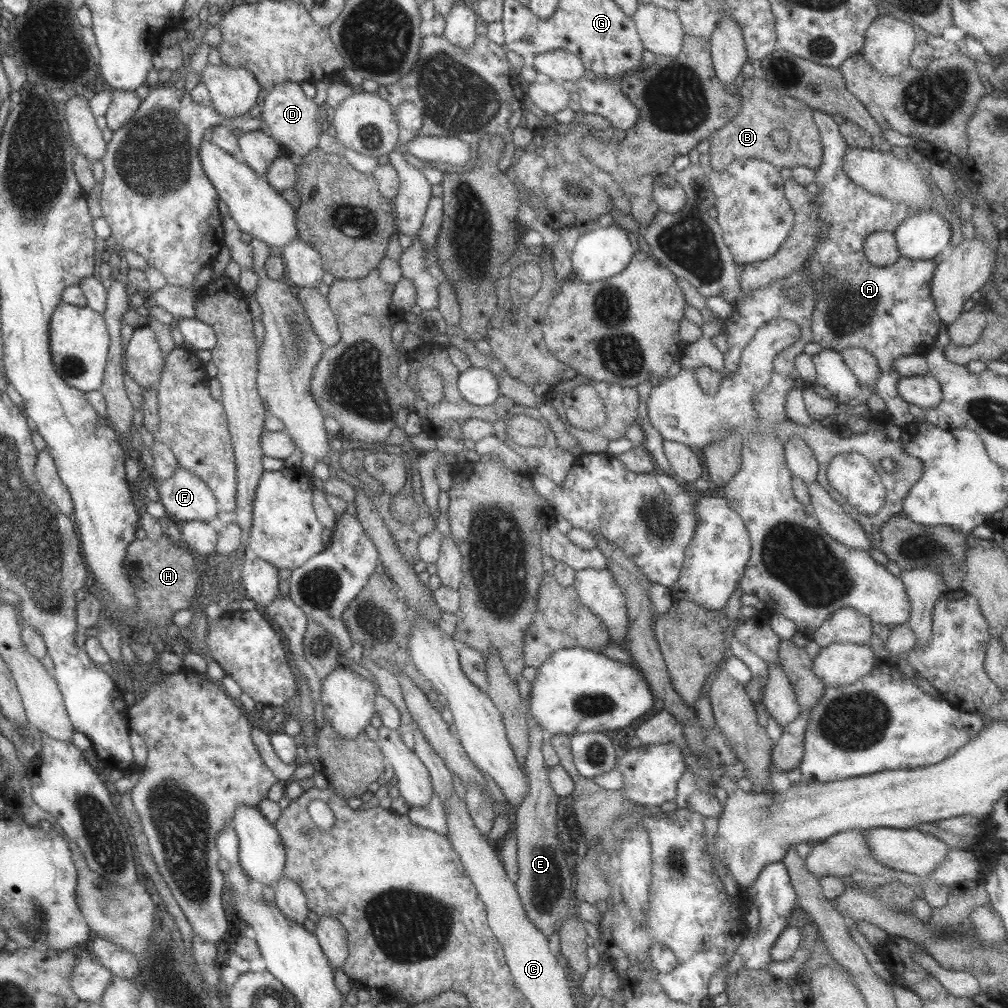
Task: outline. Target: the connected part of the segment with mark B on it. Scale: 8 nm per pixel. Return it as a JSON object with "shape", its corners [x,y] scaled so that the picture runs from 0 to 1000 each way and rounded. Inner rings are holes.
{"shape":[[[748,75],[738,78],[733,93],[735,97],[732,114],[701,138],[706,169],[719,169],[722,163],[737,157],[753,157],[772,168],[788,165],[808,168],[813,165],[815,147],[805,107],[790,97],[773,93],[758,77]],[[767,129],[779,129],[783,133],[779,149],[771,149],[771,146],[767,145],[763,136]]]}

